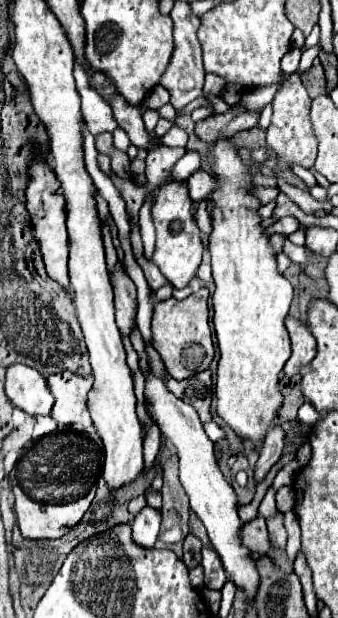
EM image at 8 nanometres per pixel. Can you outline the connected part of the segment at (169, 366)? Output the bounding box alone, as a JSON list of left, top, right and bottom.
[152,288,214,380]

